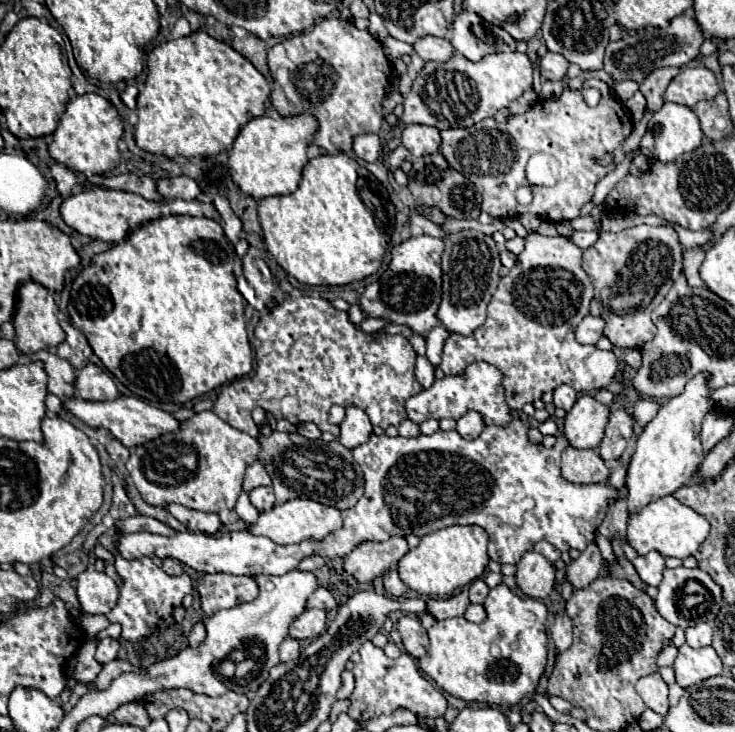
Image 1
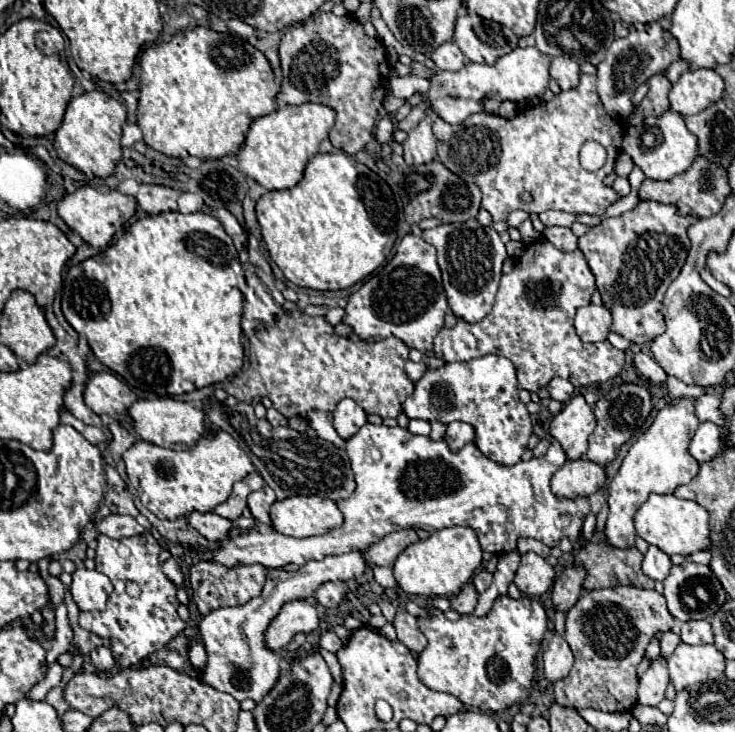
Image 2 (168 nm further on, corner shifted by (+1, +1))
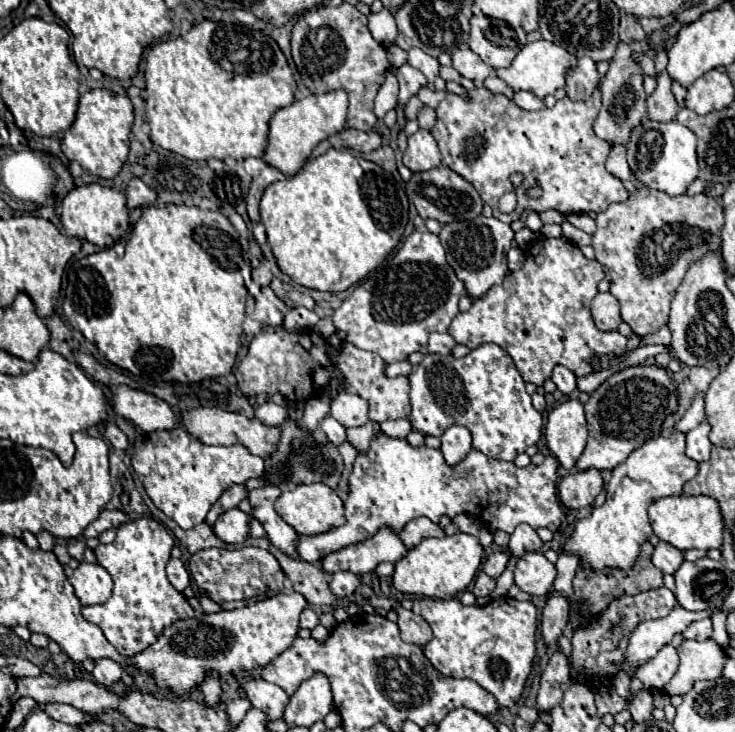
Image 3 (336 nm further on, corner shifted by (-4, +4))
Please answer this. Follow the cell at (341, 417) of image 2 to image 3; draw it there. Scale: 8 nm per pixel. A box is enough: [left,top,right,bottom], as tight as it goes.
[330,392,368,428]

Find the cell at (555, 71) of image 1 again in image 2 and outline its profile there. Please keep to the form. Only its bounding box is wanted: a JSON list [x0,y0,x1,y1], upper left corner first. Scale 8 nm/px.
[551,57,579,91]

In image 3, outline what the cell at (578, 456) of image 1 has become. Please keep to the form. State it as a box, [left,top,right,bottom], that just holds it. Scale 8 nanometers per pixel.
[558,468,604,510]

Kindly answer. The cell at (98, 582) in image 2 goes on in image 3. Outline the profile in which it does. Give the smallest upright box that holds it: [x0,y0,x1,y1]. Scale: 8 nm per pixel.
[70,562,112,606]

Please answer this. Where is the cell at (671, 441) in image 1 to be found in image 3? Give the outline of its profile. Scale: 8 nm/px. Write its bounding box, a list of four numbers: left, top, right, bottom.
[566,432,698,568]

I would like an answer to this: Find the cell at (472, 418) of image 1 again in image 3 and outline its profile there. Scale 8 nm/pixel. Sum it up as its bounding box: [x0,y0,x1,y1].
[442,426,472,464]

